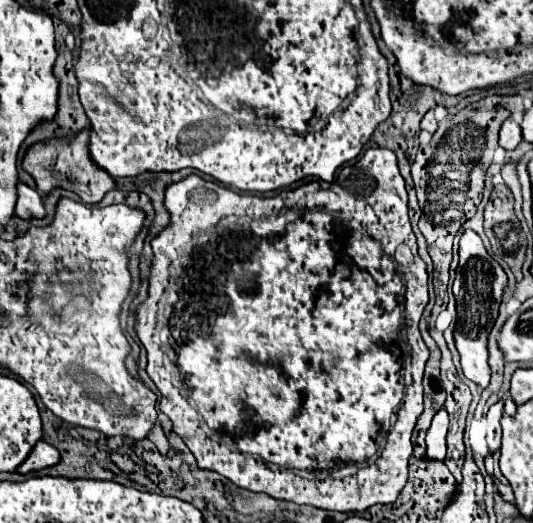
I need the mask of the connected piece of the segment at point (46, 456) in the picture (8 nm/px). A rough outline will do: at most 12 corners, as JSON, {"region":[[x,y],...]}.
{"region":[[45,441],[33,447],[19,473],[41,471],[61,461],[59,451]]}

